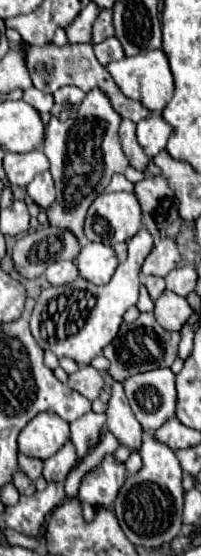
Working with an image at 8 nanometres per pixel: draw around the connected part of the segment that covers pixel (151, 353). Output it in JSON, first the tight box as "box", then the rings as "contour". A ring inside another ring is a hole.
{"box":[104,313,180,381],"contour":[[[140,313],[136,321],[122,323],[116,341],[112,341],[112,345],[104,349],[104,355],[112,363],[112,369],[108,373],[116,381],[124,381],[124,377],[130,377],[132,373],[142,373],[156,367],[170,367],[178,357],[178,341],[180,341],[178,331],[166,331],[156,323],[152,313]]]}

